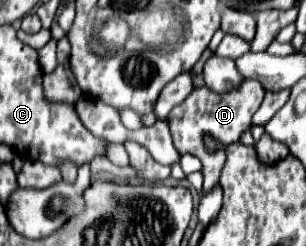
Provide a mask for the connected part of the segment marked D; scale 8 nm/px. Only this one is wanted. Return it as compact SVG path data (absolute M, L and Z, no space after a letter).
M247 80L245 84L241 84L239 88L227 92L227 94L217 94L217 92L211 92L207 86L203 86L203 88L195 88L195 92L183 104L179 104L171 110L169 128L171 128L175 148L179 152L189 152L201 160L201 164L203 164L201 172L207 182L207 194L219 184L219 174L221 174L227 152L223 148L215 154L207 154L203 148L203 132L209 132L223 146L239 142L241 134L251 128L251 118L257 112L257 108L261 106L263 94L265 94L263 86L259 86L259 82L255 82L255 80Z

